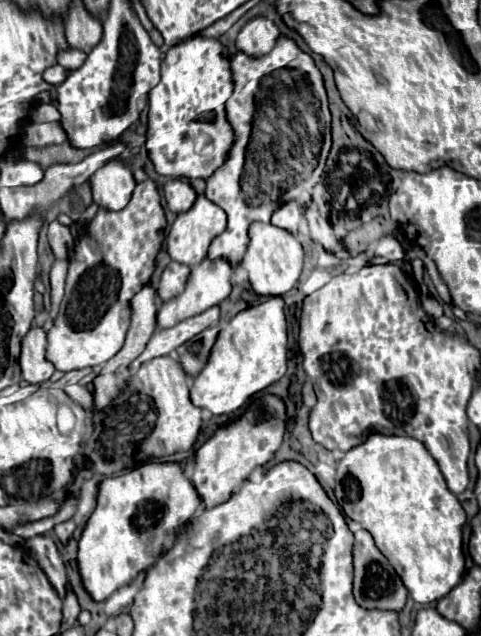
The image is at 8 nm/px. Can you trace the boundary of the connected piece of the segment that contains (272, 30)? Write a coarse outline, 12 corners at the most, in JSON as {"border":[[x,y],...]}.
{"border":[[254,16],[240,30],[236,48],[264,56],[280,30],[266,16]]}

